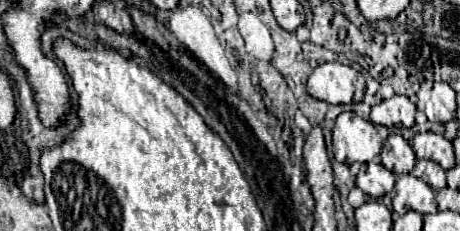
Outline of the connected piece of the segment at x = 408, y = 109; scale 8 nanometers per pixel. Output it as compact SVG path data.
M394 95L372 107L370 121L376 125L410 129L414 125L414 115L416 115L416 105L404 95Z

